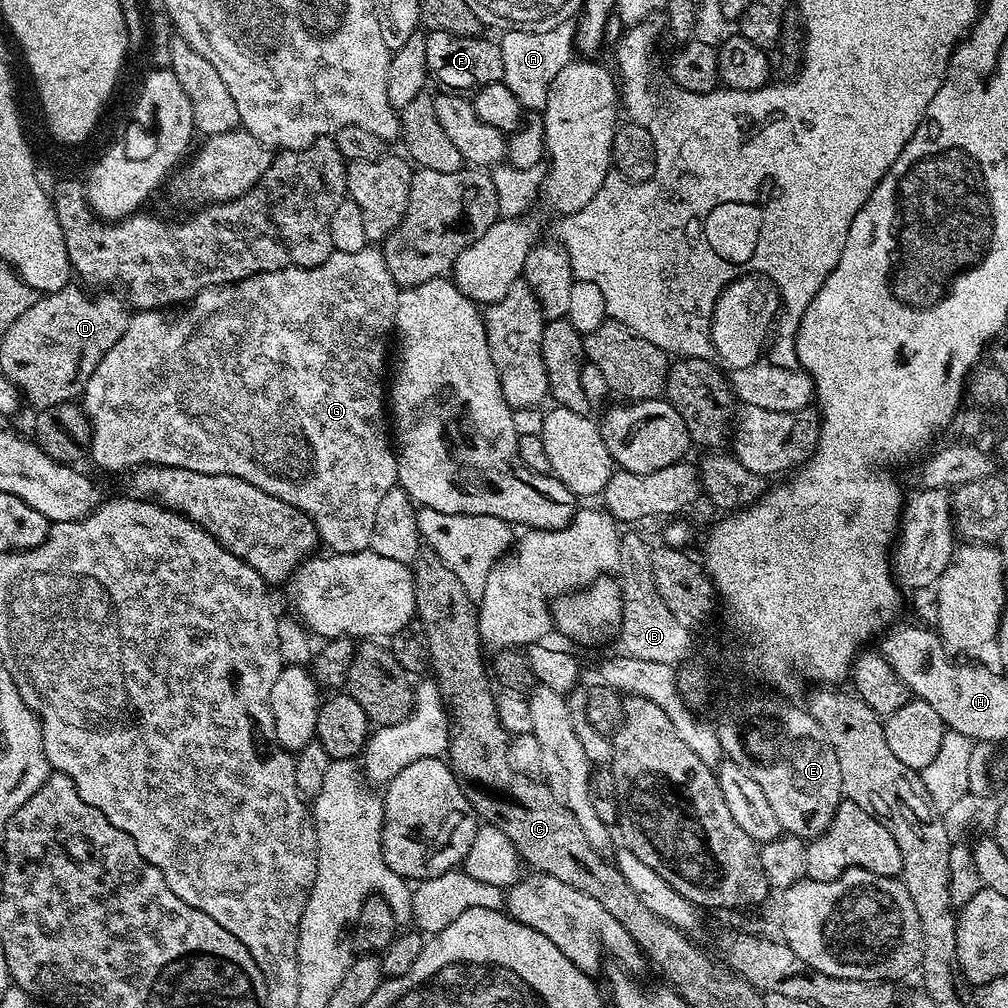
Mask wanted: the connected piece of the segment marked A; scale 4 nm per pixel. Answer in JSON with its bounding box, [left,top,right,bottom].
[499,23,574,110]

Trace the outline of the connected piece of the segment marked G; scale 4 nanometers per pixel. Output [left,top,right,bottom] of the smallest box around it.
[82,246,401,553]

